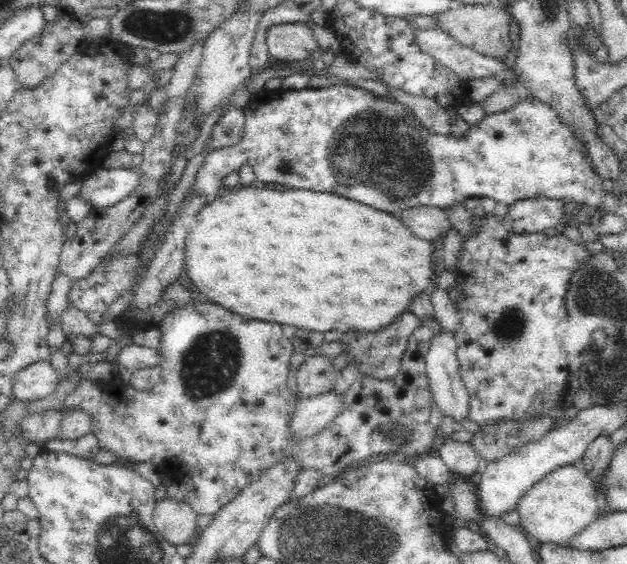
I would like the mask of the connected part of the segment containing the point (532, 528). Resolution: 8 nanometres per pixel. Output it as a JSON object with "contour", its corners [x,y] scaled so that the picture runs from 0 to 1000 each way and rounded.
{"contour":[[[923,823],[887,830],[852,858],[821,901],[828,913],[826,934],[852,963],[882,963],[900,970],[962,910],[960,881],[944,848]]]}

